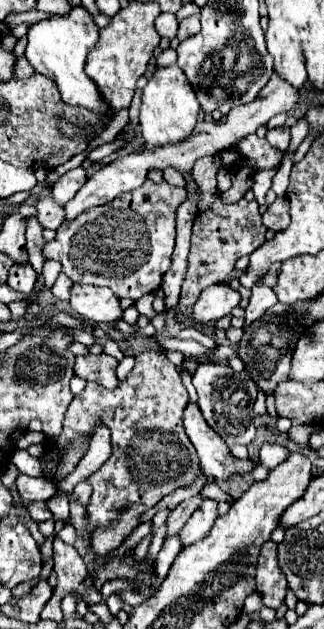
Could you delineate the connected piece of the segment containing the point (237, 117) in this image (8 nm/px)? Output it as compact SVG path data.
M272 74L268 86L264 86L264 90L260 92L260 98L256 98L256 102L232 108L232 114L228 114L228 118L224 118L220 124L214 124L212 120L200 120L196 124L192 136L182 140L182 142L164 144L164 146L158 146L154 150L148 150L148 148L136 150L136 152L130 152L130 154L124 154L124 156L116 158L114 162L102 166L100 170L96 170L88 178L88 182L78 190L78 194L72 198L72 202L66 204L66 220L76 218L78 214L82 214L88 208L102 206L102 204L118 198L124 192L140 188L150 170L164 170L164 168L170 166L170 168L178 170L182 176L186 176L192 170L192 166L198 158L218 154L220 150L224 150L224 146L232 146L232 142L236 142L236 138L244 138L248 134L254 134L260 126L268 124L268 120L272 116L276 116L280 112L290 112L296 104L298 104L298 90L292 88L278 74Z

